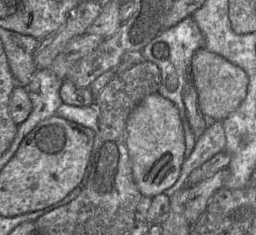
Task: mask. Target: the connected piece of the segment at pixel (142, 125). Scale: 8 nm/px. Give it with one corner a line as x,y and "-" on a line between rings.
159,92
147,95
127,119
125,142
133,179
143,196
155,197
176,183
185,160
185,134
179,110
172,101

